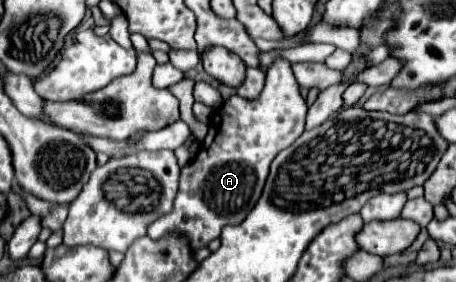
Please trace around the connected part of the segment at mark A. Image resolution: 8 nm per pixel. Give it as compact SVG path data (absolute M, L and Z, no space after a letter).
M275 60L267 70L267 80L261 96L247 102L241 96L231 96L211 118L209 134L201 150L185 168L181 168L179 194L173 210L149 226L147 236L161 240L165 234L183 234L193 250L207 246L219 238L223 226L239 224L261 196L273 158L291 146L305 126L307 104L299 94L299 84L287 60Z

